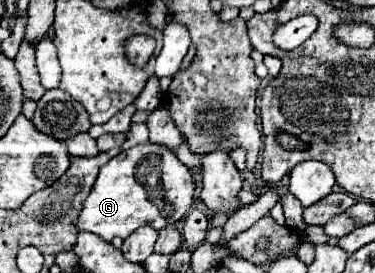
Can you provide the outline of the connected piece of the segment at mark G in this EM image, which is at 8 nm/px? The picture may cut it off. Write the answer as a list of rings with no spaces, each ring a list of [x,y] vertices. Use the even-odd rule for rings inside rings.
[[[151,143],[137,145],[127,153],[115,155],[109,165],[99,169],[99,177],[77,219],[77,229],[97,233],[105,241],[113,237],[125,239],[141,225],[159,231],[167,225],[177,225],[187,215],[193,205],[193,191],[195,183],[189,167],[171,149]]]

